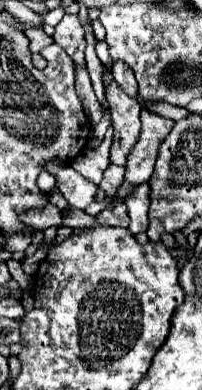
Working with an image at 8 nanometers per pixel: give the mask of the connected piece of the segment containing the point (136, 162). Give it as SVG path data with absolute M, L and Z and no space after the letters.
M142 109L140 137L128 155L124 181L118 187L118 191L112 195L112 199L108 201L108 207L112 207L114 203L124 203L140 183L150 181L150 177L154 173L158 147L164 141L164 135L168 135L168 131L172 129L172 125L174 125L174 121L154 115L148 109Z

